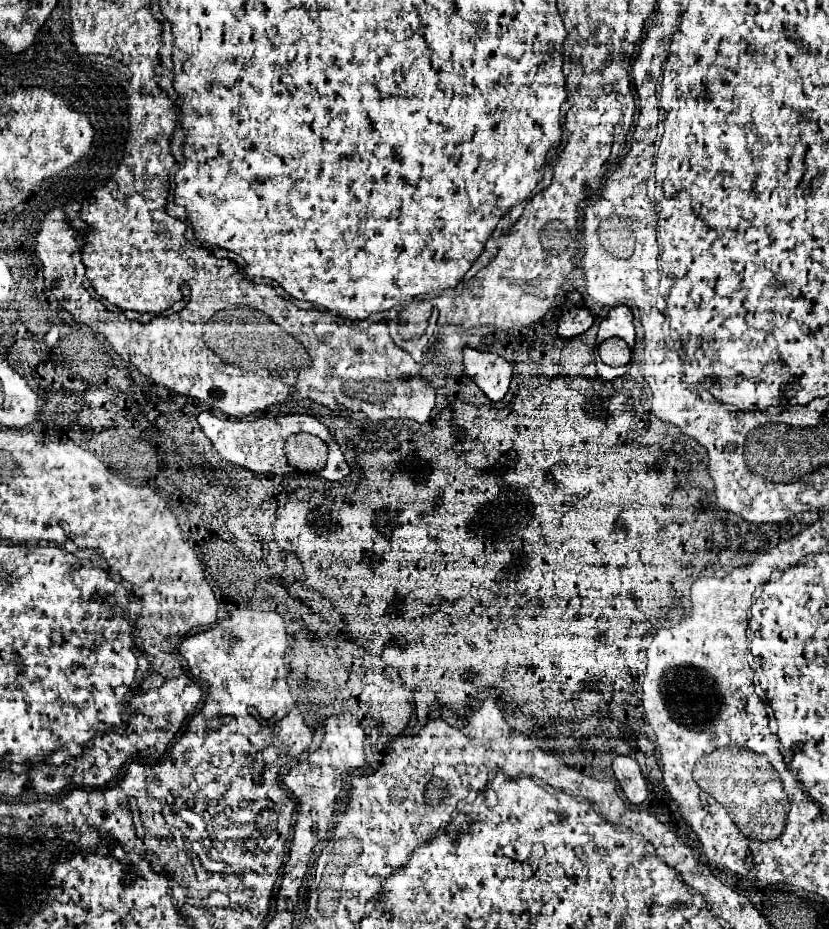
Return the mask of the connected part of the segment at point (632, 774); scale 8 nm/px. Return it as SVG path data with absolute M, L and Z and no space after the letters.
M617 756L613 760L613 772L631 804L641 804L647 798L647 782L639 770L637 760L629 756Z

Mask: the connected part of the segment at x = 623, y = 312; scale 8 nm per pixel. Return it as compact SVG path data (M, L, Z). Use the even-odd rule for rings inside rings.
M617 306L609 312L609 316L601 322L597 344L601 344L607 338L623 338L629 346L635 344L635 330L633 330L633 314L627 306Z

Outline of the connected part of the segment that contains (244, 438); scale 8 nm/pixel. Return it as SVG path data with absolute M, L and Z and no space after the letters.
M199 414L197 424L201 426L205 436L211 440L211 444L225 460L255 472L284 476L287 472L291 474L293 470L297 470L295 466L289 464L289 458L285 454L285 442L289 436L299 432L309 432L313 436L319 436L329 448L327 466L319 472L321 478L343 480L351 472L349 464L345 462L344 455L341 454L339 444L333 440L329 430L317 418L309 414L289 414L281 418L257 418L257 420L235 420L235 418L217 418L213 414Z

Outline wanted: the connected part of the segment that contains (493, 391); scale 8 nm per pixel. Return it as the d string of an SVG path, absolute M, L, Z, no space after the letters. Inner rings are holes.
M473 348L463 350L465 358L465 372L473 382L487 394L489 400L503 400L503 396L509 390L511 376L513 376L513 366L491 352L479 352Z

